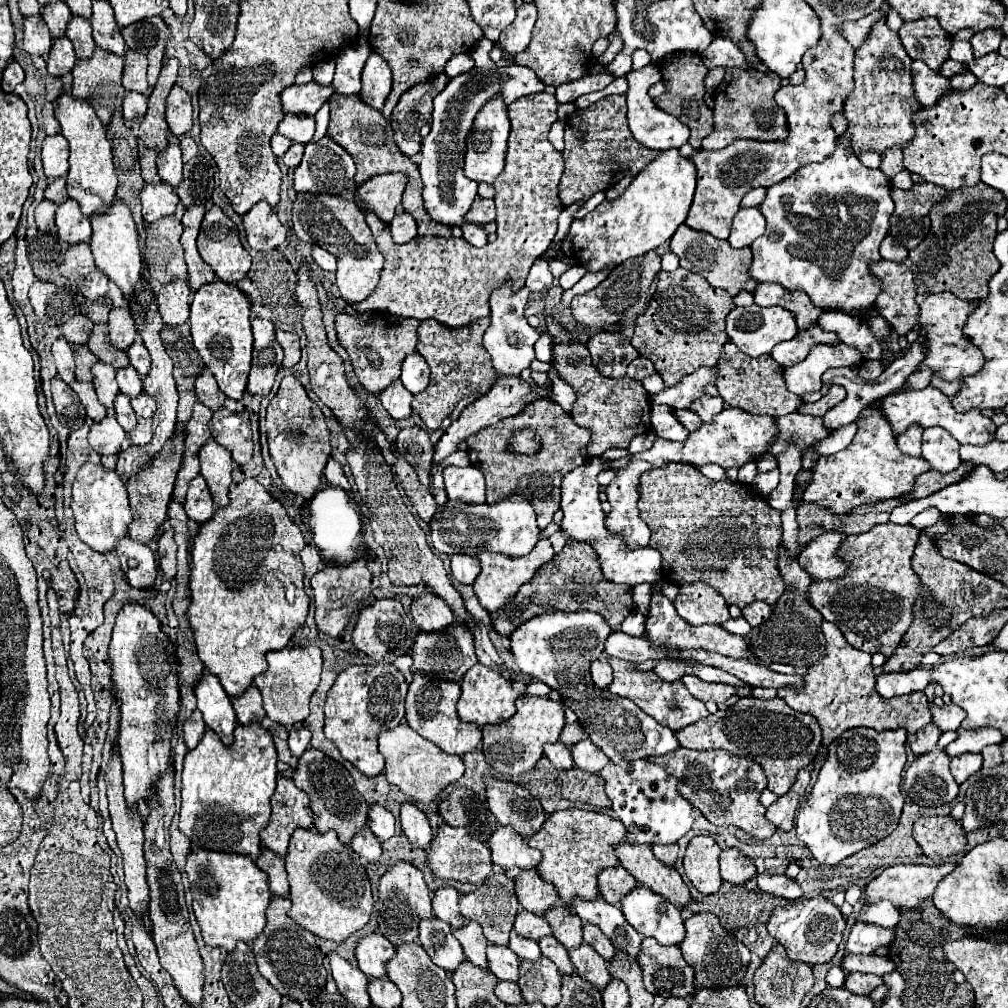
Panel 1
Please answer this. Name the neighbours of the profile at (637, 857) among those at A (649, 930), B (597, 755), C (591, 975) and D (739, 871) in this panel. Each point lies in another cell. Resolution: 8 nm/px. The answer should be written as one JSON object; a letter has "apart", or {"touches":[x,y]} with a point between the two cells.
{"A":{"touches":[660,895]},"B":"apart","C":"apart","D":"apart"}

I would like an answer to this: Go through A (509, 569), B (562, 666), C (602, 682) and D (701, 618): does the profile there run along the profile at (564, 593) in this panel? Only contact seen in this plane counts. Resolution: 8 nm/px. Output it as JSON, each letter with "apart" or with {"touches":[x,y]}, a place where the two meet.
{"A":{"touches":[522,584]},"B":{"touches":[565,611]},"C":"apart","D":"apart"}

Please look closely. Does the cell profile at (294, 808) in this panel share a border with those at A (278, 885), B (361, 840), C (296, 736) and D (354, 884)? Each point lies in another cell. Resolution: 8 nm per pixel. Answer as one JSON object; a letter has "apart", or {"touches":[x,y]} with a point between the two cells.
{"A":{"touches":[273,851]},"B":"apart","C":"apart","D":{"touches":[290,837]}}

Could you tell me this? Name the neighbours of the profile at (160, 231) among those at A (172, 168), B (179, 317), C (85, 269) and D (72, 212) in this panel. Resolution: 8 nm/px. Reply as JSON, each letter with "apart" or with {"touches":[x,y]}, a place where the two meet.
{"A":"apart","B":{"touches":[174,279]},"C":"apart","D":"apart"}

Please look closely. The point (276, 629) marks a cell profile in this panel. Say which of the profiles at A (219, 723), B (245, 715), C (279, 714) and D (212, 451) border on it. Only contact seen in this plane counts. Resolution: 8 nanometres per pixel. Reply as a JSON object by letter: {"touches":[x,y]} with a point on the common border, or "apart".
{"A":{"touches":[218,680]},"B":{"touches":[243,692]},"C":{"touches":[267,662]},"D":{"touches":[228,498]}}

